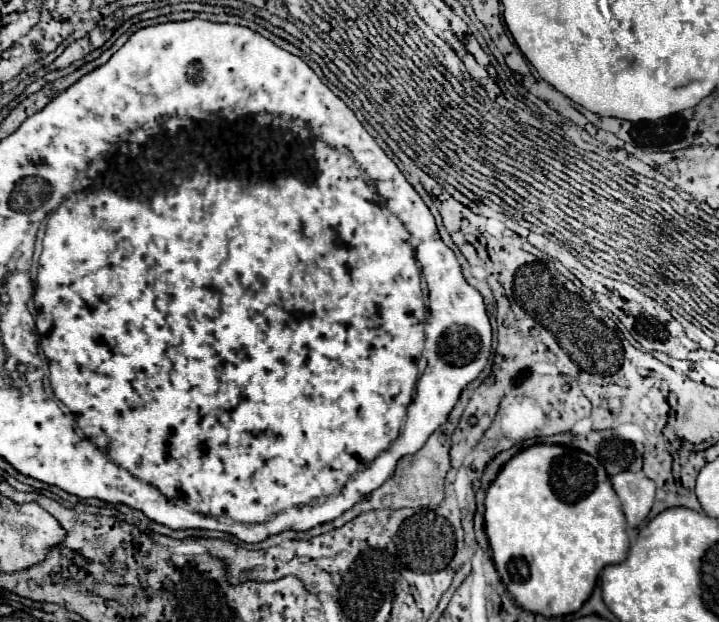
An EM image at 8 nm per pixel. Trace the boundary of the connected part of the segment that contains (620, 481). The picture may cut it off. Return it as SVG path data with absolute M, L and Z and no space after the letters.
M621 472L611 477L611 484L621 500L621 510L625 514L629 530L635 530L649 514L655 498L655 484L643 474Z

